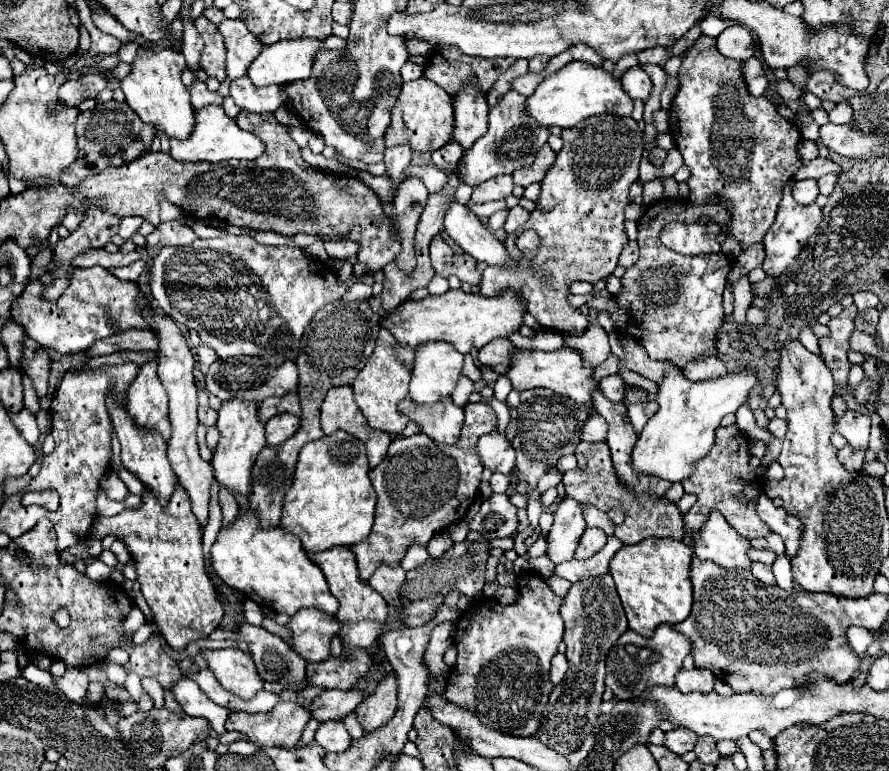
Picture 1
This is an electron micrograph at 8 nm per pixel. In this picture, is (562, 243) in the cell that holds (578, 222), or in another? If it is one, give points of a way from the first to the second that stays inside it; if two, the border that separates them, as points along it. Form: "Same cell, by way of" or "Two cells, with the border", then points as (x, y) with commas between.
Same cell, by way of (573, 235)

